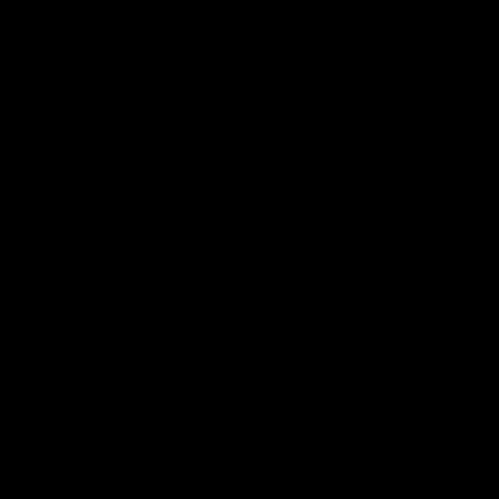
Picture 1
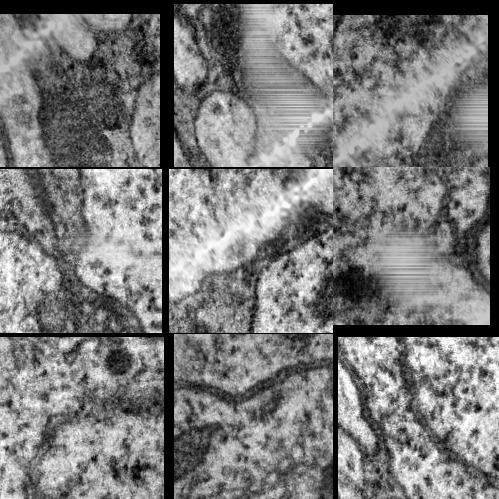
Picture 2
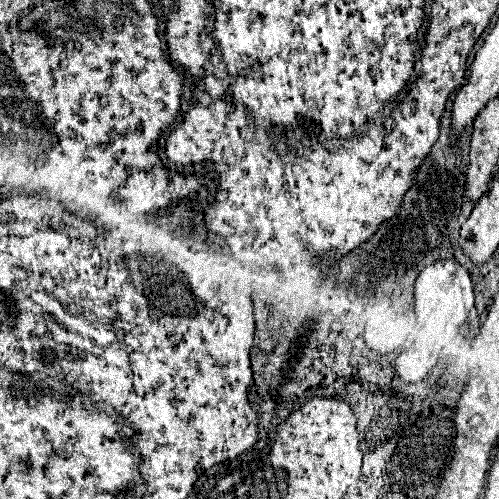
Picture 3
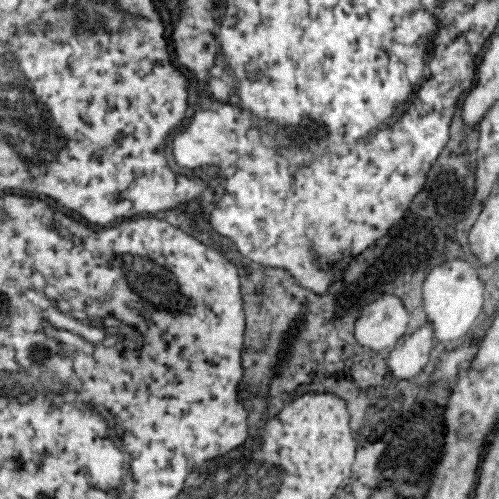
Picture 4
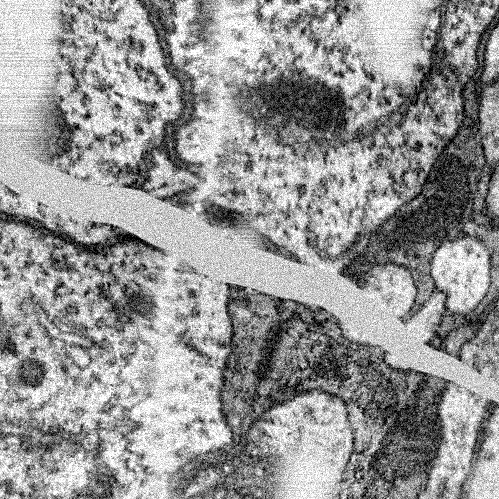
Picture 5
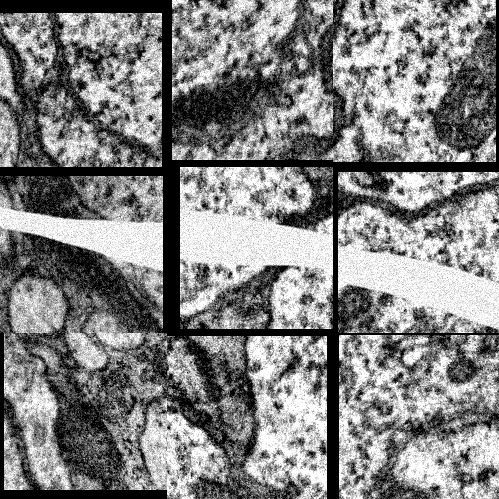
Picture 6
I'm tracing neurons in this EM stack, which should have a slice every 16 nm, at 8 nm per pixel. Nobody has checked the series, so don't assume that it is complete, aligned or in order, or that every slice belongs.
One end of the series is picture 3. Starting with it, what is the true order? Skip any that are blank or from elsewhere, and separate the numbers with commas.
3, 4, 2, 6, 5

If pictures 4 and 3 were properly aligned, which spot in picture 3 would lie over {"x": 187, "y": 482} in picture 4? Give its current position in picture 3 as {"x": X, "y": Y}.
{"x": 195, "y": 485}

